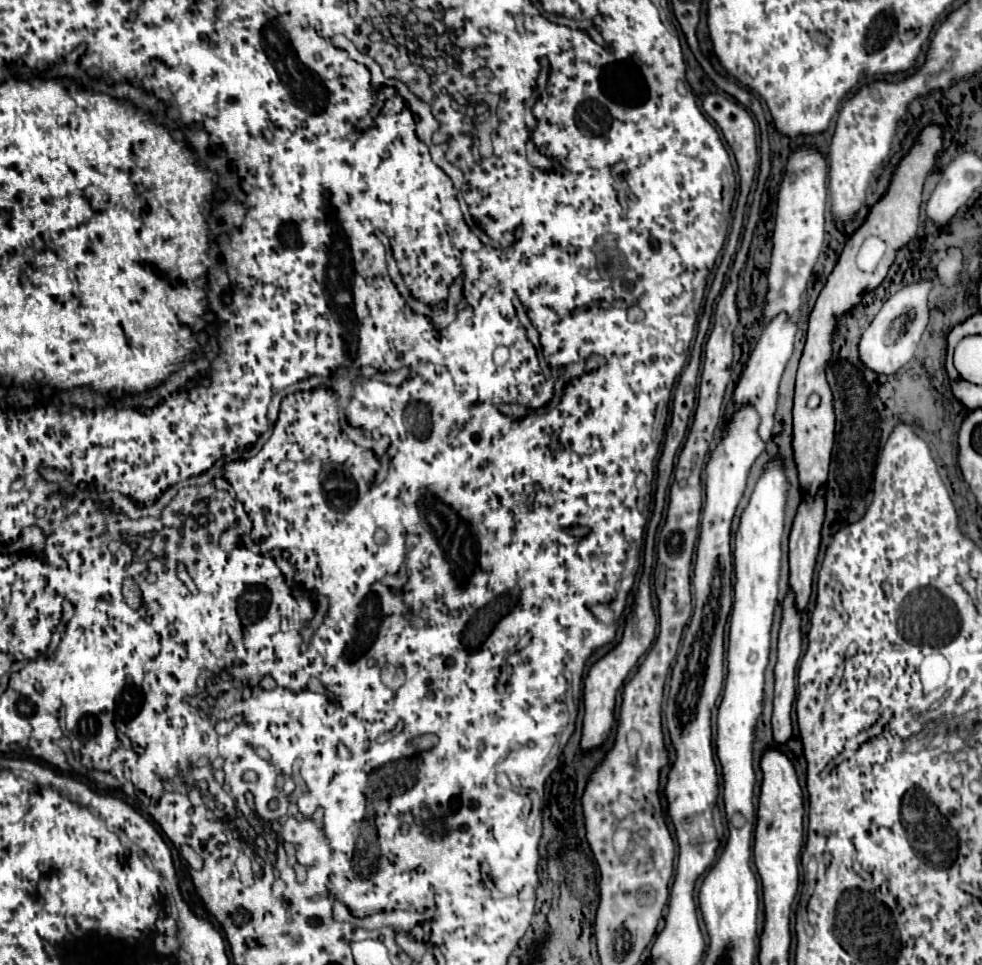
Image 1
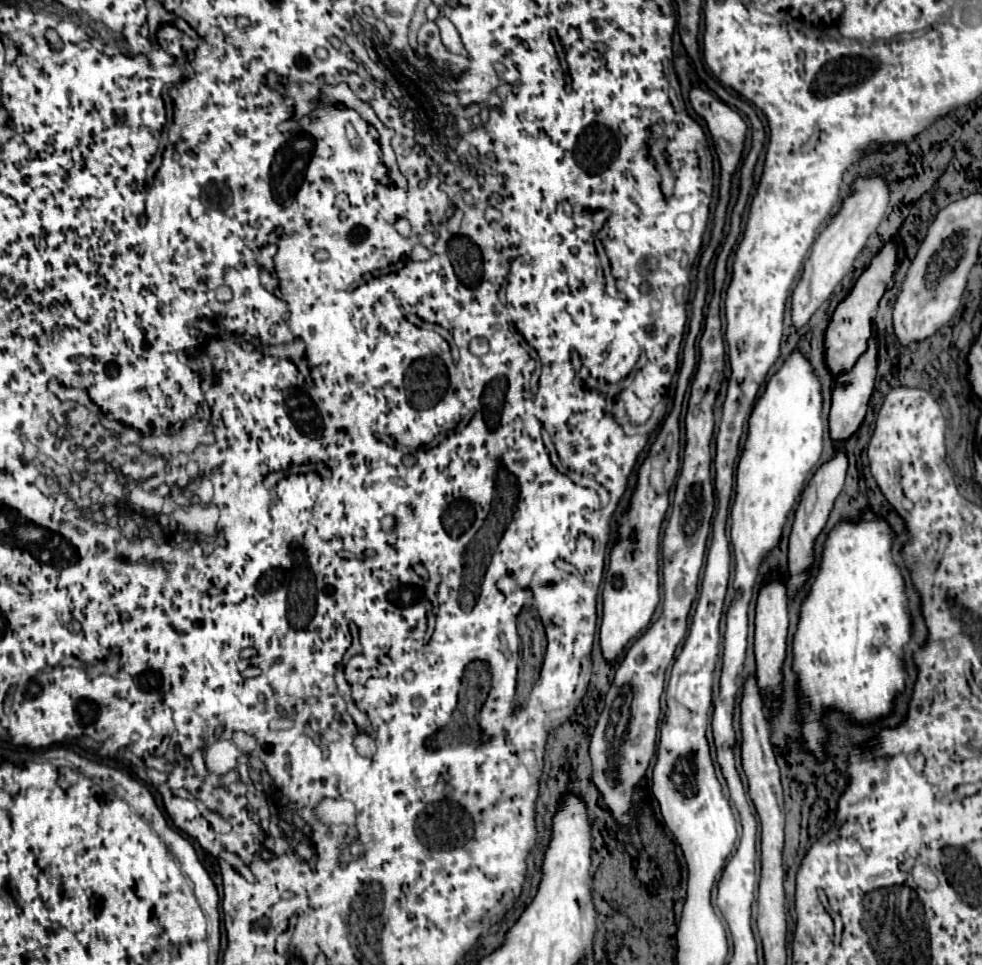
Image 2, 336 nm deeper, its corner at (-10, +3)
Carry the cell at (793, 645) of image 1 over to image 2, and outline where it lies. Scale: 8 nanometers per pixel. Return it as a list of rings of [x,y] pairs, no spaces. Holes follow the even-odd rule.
[[[835,451],[835,455],[815,471],[815,475],[811,477],[811,481],[807,483],[807,487],[801,493],[801,501],[795,509],[793,529],[791,529],[791,537],[789,537],[789,583],[787,583],[789,597],[793,597],[795,591],[809,577],[809,567],[813,563],[813,543],[815,543],[817,535],[821,533],[821,529],[825,527],[829,511],[833,509],[833,503],[843,489],[843,481],[847,475],[847,463],[849,461],[847,461],[845,451]]]

